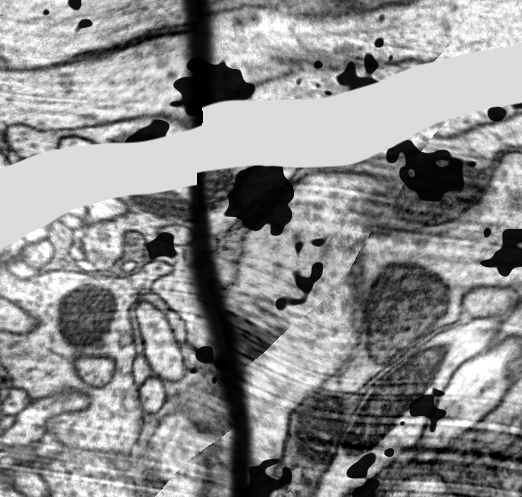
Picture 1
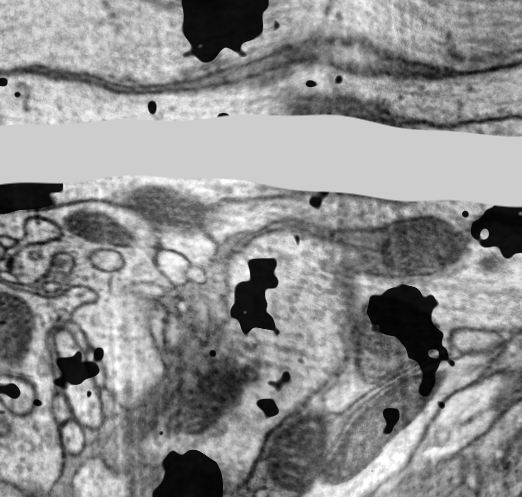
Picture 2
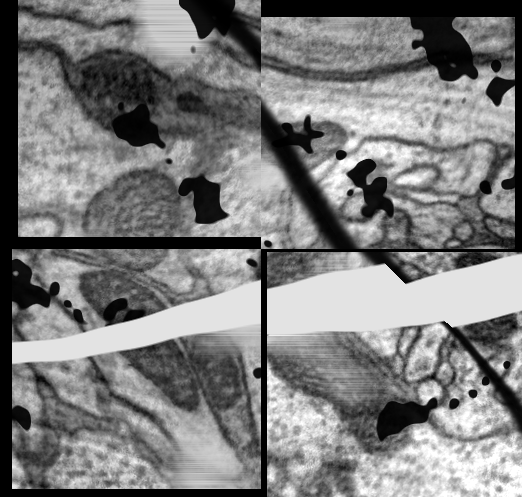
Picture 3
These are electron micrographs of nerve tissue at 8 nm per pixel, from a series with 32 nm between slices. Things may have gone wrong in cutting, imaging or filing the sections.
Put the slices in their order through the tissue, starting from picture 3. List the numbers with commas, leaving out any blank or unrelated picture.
3, 1, 2

